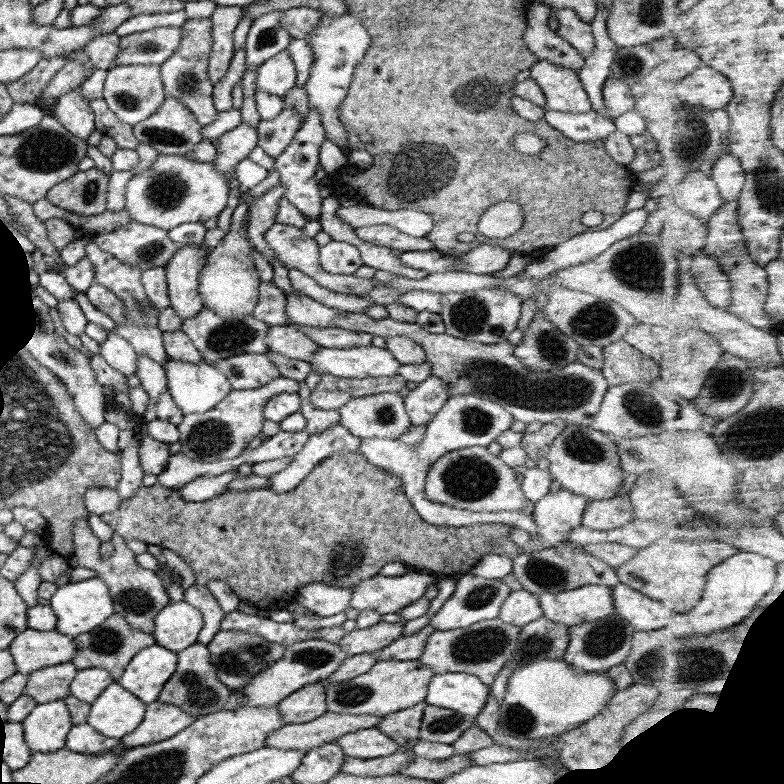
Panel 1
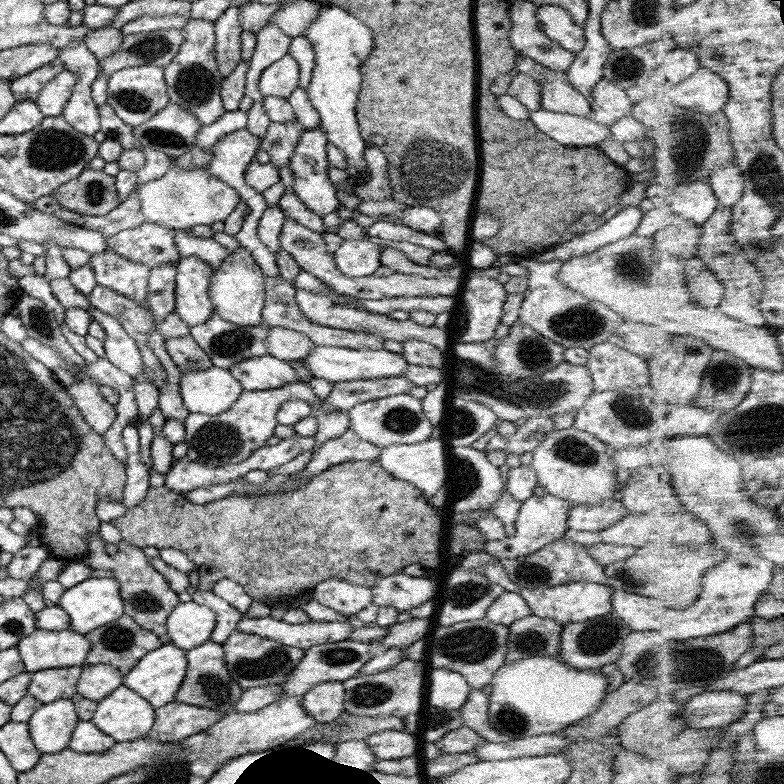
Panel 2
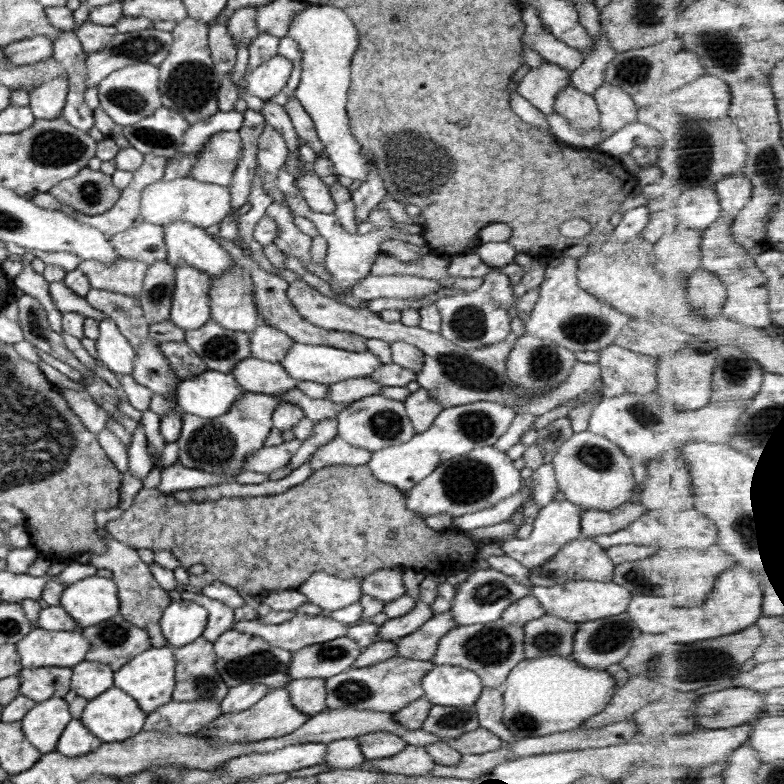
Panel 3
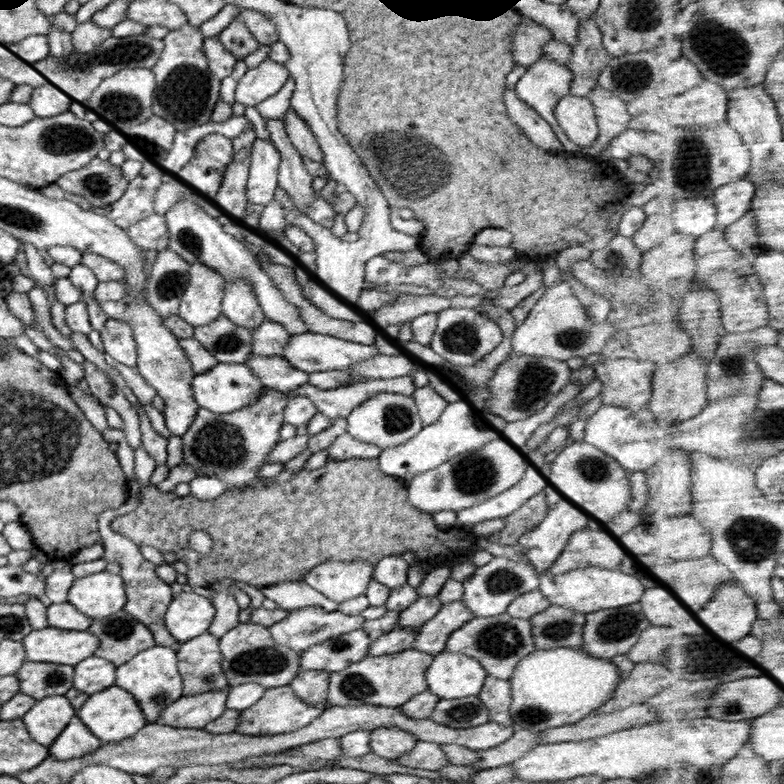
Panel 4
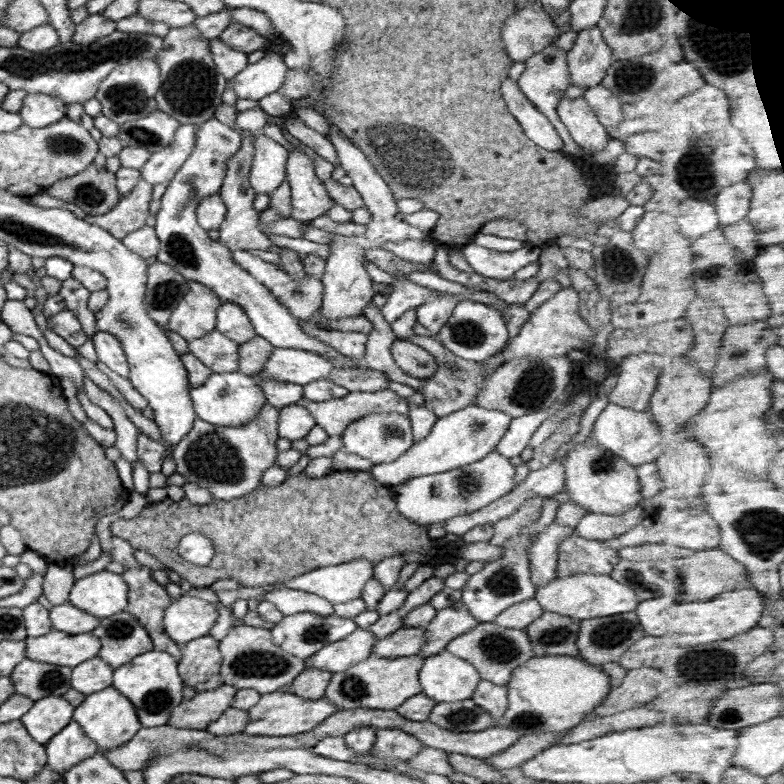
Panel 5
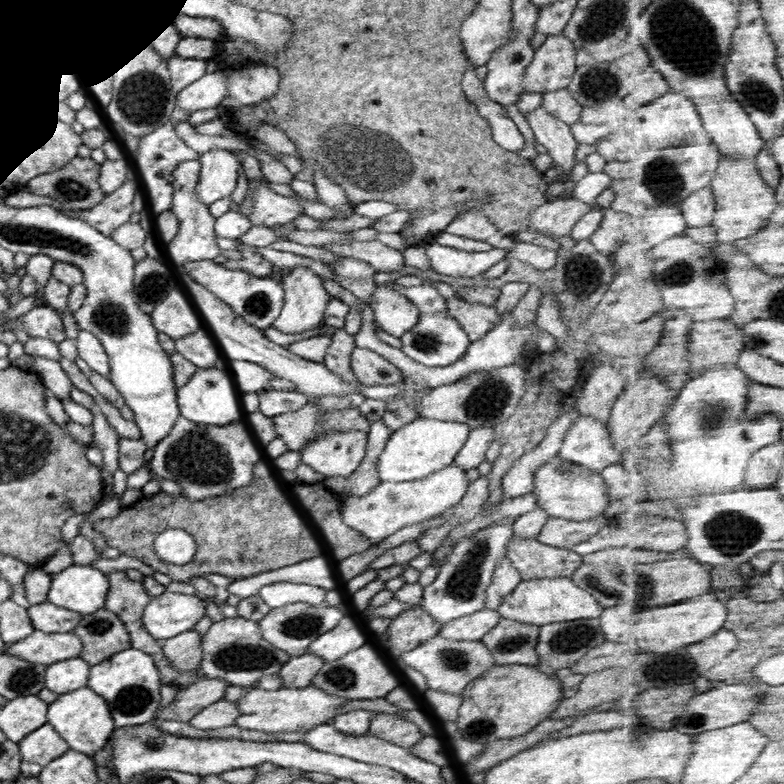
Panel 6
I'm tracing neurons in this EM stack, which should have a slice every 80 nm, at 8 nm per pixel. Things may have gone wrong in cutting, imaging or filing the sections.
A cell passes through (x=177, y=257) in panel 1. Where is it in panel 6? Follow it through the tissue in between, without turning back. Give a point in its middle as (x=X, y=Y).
(x=179, y=315)

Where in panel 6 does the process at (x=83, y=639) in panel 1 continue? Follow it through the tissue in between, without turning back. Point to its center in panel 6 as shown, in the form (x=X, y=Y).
(x=104, y=636)

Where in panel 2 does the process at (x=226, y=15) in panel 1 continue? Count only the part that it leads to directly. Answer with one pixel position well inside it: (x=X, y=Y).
(x=228, y=31)

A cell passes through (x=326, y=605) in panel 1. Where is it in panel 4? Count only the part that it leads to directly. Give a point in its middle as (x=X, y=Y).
(x=341, y=582)

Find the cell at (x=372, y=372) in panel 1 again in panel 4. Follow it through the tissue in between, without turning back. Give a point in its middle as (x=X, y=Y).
(x=311, y=353)

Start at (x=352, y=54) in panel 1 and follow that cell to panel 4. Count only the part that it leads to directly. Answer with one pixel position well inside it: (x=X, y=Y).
(x=318, y=40)

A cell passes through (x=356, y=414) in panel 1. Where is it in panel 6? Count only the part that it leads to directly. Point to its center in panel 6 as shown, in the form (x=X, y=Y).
(x=334, y=454)

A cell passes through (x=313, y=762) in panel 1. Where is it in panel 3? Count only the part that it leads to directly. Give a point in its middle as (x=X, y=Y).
(x=345, y=755)

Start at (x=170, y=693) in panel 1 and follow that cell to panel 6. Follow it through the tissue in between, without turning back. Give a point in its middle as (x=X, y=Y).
(x=184, y=652)

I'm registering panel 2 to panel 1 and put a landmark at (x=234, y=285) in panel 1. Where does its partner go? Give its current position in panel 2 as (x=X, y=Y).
(x=241, y=285)

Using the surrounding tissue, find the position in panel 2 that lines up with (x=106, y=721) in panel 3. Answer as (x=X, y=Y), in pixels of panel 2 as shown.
(x=114, y=722)

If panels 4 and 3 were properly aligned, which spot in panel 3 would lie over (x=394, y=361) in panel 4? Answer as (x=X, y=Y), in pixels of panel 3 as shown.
(x=385, y=372)

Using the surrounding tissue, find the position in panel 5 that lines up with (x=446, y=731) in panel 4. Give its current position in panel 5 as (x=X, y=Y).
(x=442, y=736)

